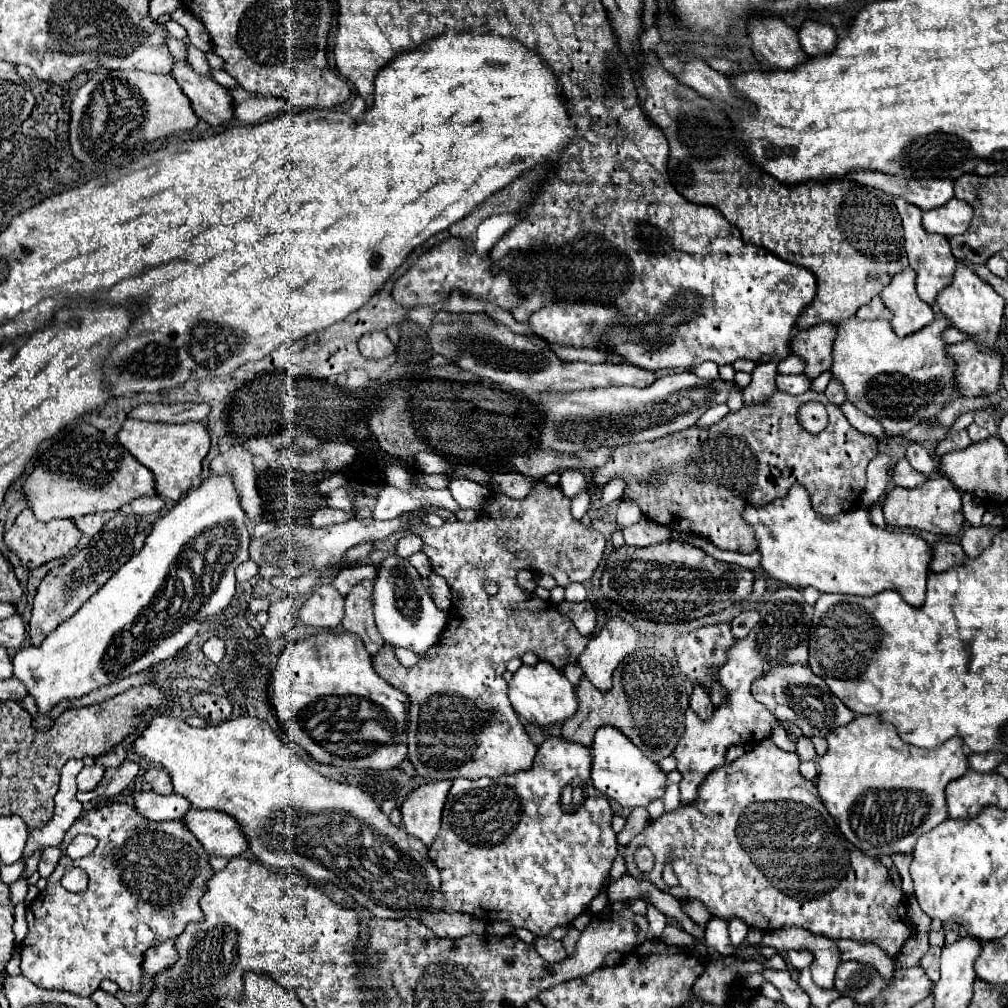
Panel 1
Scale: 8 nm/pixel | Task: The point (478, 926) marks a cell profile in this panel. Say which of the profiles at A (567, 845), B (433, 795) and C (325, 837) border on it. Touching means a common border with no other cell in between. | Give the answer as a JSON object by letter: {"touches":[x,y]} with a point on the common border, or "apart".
{"A":{"touches":[464,913]},"B":"apart","C":{"touches":[429,912]}}

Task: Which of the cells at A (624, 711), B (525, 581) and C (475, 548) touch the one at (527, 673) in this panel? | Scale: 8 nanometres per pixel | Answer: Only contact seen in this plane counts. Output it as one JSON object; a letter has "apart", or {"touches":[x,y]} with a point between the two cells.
{"A":{"touches":[576,709]},"B":"apart","C":{"touches":[514,709]}}

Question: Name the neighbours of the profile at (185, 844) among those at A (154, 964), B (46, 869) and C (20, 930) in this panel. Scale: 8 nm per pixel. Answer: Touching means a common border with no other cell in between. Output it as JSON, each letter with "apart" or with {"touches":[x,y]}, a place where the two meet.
{"A":{"touches":[149,948]},"B":{"touches":[55,866]},"C":{"touches":[27,926]}}

